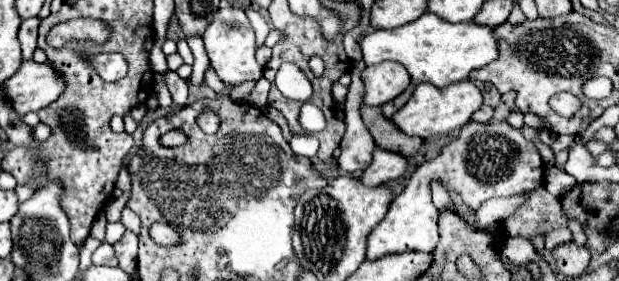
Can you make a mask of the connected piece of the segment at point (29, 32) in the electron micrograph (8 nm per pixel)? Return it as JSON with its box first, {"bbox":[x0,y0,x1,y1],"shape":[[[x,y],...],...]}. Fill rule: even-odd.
{"bbox":[19,18,39,60],"shape":[[[31,18],[29,22],[21,22],[21,26],[19,26],[19,42],[21,42],[23,60],[33,58],[33,52],[37,48],[37,28],[39,28],[37,18]]]}

